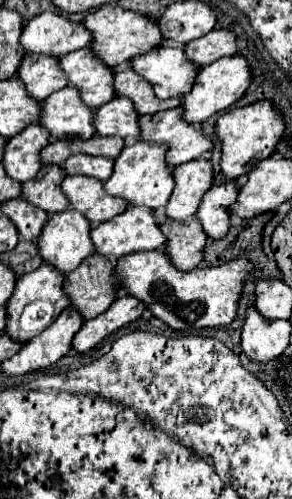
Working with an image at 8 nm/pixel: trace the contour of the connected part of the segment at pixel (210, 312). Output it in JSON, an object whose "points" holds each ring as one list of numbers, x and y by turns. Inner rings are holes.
{"points":[[145,250,119,258,115,274,123,282,123,292,143,300,147,308,171,328,183,330,183,328,213,328,213,326,219,328,231,324,237,316,237,306,243,294,245,280,255,268,257,264,245,258,235,258,225,262,223,266,195,268,183,272,171,264,169,256,163,250,149,250,149,252]]}

